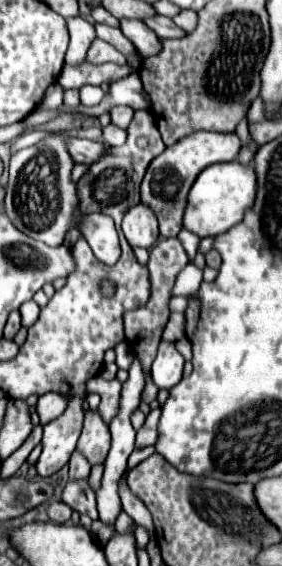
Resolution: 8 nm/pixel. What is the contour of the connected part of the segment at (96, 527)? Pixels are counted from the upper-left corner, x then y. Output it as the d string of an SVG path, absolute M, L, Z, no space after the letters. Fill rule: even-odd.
M100 519L93 521L91 526L91 533L97 538L98 545L103 548L115 533L114 525L105 525ZM100 542L100 544L99 544Z

